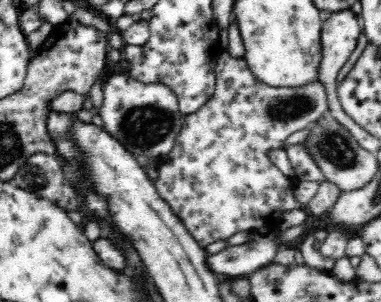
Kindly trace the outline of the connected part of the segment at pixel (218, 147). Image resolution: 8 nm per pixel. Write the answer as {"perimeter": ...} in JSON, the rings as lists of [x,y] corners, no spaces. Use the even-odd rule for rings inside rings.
{"perimeter":[[[227,50],[222,51],[215,64],[216,89],[214,95],[212,95],[203,107],[200,107],[195,113],[185,117],[182,130],[180,130],[180,133],[177,135],[174,147],[170,151],[170,154],[168,154],[166,163],[157,166],[158,177],[153,181],[162,199],[172,208],[172,212],[182,221],[187,231],[192,234],[192,237],[200,244],[200,247],[203,248],[210,245],[210,243],[214,243],[214,241],[220,241],[220,239],[227,240],[229,237],[232,237],[232,235],[243,231],[257,232],[256,229],[260,229],[260,231],[269,230],[284,221],[284,219],[282,219],[284,212],[301,207],[294,196],[294,180],[289,176],[285,176],[270,162],[268,153],[274,151],[274,149],[284,149],[284,143],[292,133],[309,128],[312,124],[315,124],[316,121],[320,120],[320,117],[324,117],[330,109],[329,94],[326,92],[324,84],[320,84],[320,81],[315,81],[314,84],[300,88],[269,87],[253,75],[253,71],[249,68],[244,57],[232,57]]]}

